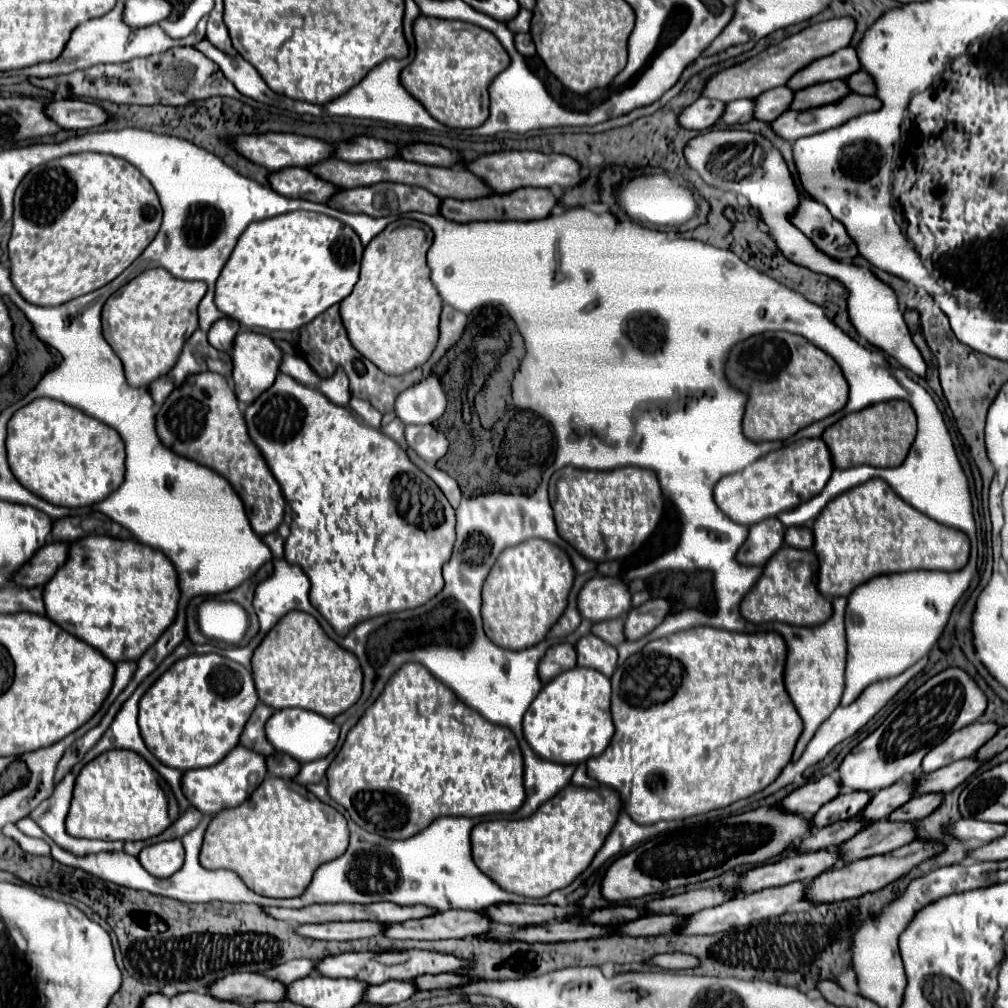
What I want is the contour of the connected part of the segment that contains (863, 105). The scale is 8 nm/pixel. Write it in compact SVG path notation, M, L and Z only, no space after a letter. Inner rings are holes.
M852 93L840 99L838 103L822 105L808 111L786 111L772 123L772 129L780 137L788 141L796 141L800 137L808 137L820 131L828 131L832 127L840 127L848 119L854 119L856 115L862 115L868 111L878 111L880 107L882 105L878 97L864 97L864 95Z

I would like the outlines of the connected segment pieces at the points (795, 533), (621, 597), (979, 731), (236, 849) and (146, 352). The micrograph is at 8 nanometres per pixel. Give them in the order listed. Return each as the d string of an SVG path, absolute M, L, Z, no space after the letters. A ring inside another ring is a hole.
M788 527L786 529L786 537L784 537L786 545L792 545L796 549L812 549L814 545L814 537L812 537L812 529L810 527Z
M592 577L578 595L582 617L592 623L624 617L630 611L632 593L622 577Z
M972 723L968 727L962 727L960 731L954 731L946 741L936 745L922 761L922 771L936 771L944 765L950 765L958 759L976 755L976 751L988 743L996 731L1000 729L998 723Z
M266 777L264 783L236 809L220 811L208 825L200 863L206 869L232 869L252 891L264 897L298 897L314 871L348 849L348 825L342 813L322 803L304 785Z
M148 269L108 297L102 311L104 337L122 359L132 387L148 387L176 365L184 343L198 329L198 303L204 295L202 281L182 281L166 269Z

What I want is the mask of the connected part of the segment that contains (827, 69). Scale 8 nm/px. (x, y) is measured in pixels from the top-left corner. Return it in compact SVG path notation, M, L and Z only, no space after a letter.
M846 47L828 57L816 59L814 63L810 63L802 71L798 71L788 81L788 87L794 91L800 91L800 89L816 85L816 83L824 83L824 81L832 81L832 79L846 79L856 71L860 71L860 61L858 61L856 49Z

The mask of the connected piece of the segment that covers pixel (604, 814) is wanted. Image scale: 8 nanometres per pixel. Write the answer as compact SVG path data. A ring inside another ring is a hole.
M568 785L532 817L478 823L472 829L474 863L480 871L500 883L502 889L522 897L542 899L552 891L568 887L590 867L596 851L604 845L608 831L616 825L620 809L620 795L610 787L588 789ZM602 789L606 789L606 795Z

